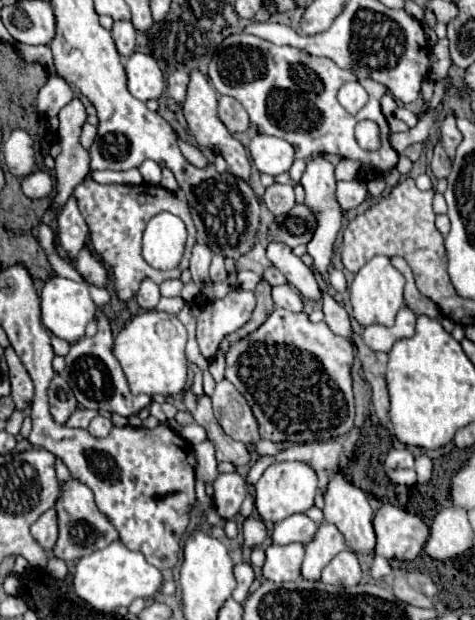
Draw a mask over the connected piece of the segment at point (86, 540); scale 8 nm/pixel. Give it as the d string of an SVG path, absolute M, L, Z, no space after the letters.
M73 477L61 483L61 495L55 503L55 511L57 511L57 521L59 521L59 539L57 539L57 545L53 547L53 557L59 557L63 561L81 559L119 539L115 527L97 509L93 491Z

